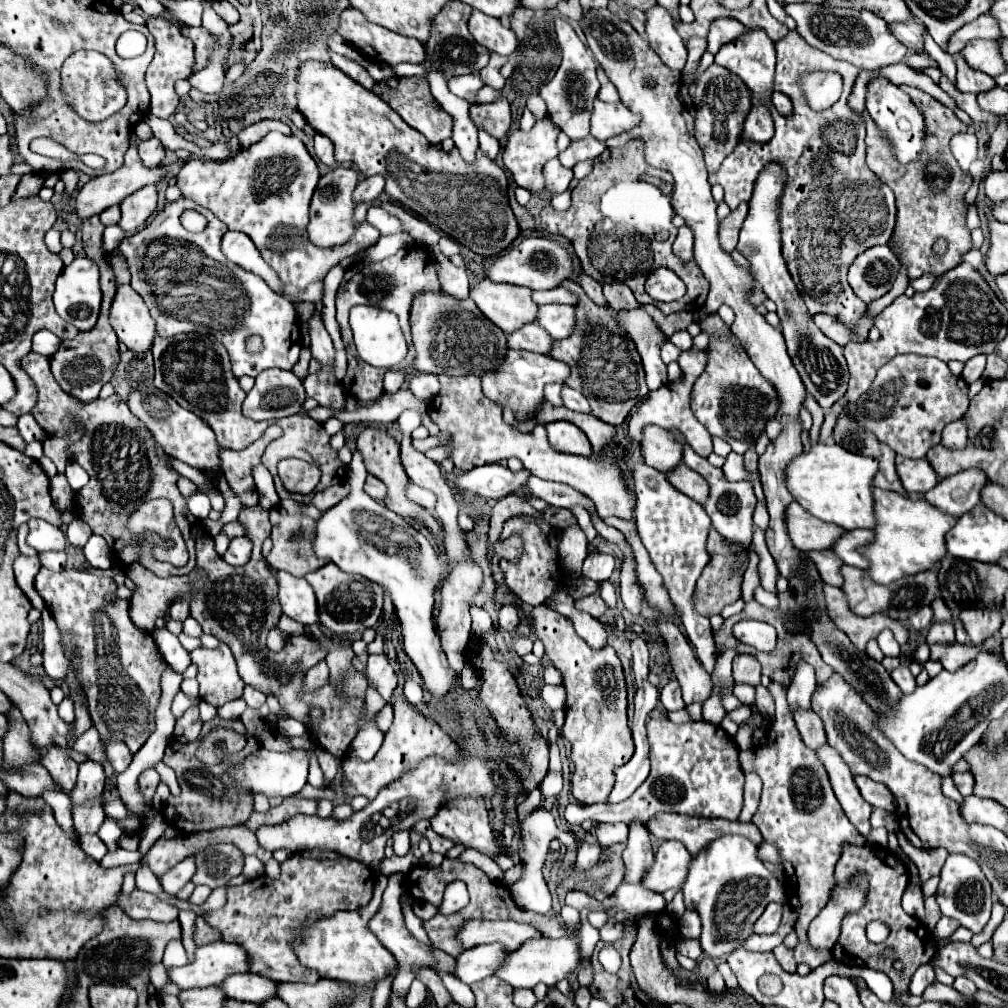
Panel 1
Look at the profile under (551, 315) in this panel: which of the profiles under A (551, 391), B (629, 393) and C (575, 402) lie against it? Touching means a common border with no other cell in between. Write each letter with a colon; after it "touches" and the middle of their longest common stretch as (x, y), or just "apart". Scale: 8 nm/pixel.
A: apart
B: touches (573, 326)
C: apart

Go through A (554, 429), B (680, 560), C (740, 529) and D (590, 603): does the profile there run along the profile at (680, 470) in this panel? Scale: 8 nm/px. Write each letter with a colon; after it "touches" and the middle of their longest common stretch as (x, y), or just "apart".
A: apart
B: touches (680, 491)
C: touches (701, 476)
D: apart

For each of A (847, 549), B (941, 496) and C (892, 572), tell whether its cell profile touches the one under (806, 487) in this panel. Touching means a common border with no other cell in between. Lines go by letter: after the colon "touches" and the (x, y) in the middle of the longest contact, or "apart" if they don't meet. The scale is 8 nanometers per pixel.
A: touches (858, 528)
B: apart
C: touches (872, 507)

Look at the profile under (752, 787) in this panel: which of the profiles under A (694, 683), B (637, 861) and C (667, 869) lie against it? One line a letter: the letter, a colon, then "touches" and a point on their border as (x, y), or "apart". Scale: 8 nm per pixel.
A: apart
B: apart
C: apart

